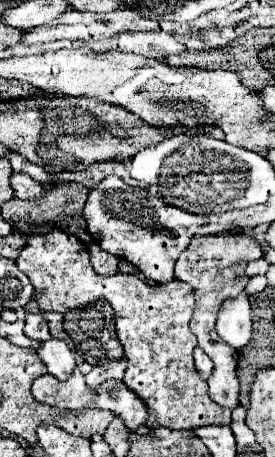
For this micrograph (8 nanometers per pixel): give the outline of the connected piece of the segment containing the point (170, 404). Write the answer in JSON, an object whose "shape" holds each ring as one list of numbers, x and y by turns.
{"shape":[[53,231,45,235,31,235,17,267,29,277,35,287,35,301,41,311,71,311,85,303,107,299,115,309,115,327,129,359,125,371,125,385,133,389,149,407,147,427,169,429,197,429,203,425,229,425,231,411,213,403,207,395,207,383,199,377,193,365,193,349,197,337,189,321,193,317,195,299,193,289,177,279,163,285,149,285,137,275,115,273,111,277,97,275,89,263,87,248,75,235]]}

